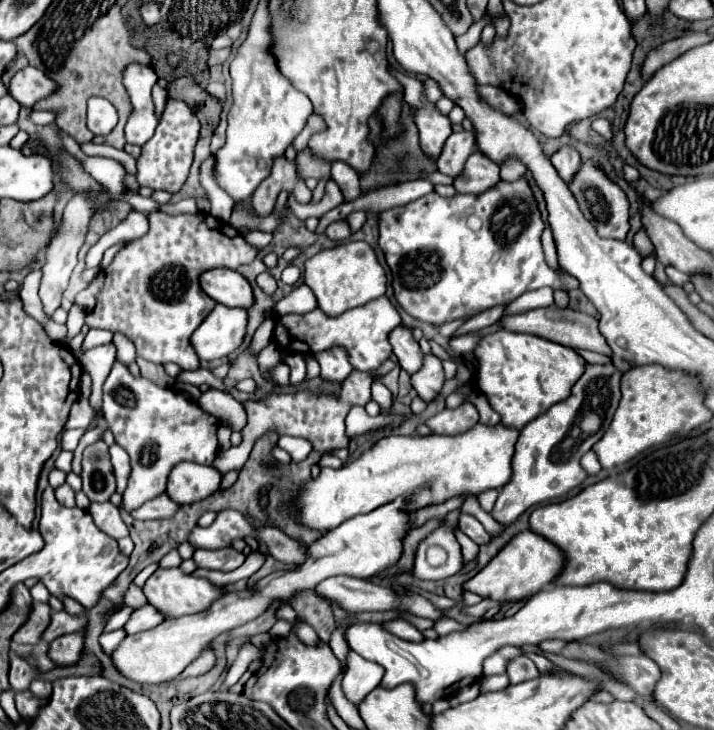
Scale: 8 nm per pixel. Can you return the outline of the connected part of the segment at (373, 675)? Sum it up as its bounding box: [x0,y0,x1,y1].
[343,651,385,705]

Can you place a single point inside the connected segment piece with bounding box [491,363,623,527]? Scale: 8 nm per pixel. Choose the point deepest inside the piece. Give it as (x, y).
(546, 465)

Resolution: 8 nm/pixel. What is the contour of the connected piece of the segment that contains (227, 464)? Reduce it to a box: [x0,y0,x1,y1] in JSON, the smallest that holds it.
[213,359,396,473]

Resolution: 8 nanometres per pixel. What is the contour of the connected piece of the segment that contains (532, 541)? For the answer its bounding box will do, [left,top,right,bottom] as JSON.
[465,531,565,601]

